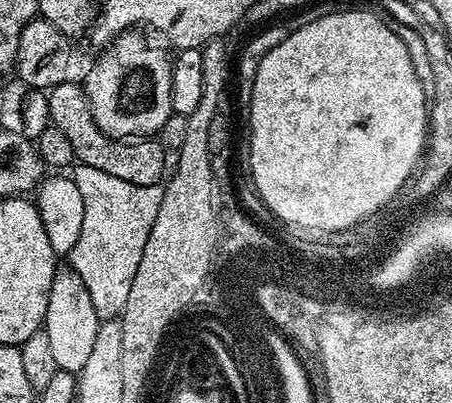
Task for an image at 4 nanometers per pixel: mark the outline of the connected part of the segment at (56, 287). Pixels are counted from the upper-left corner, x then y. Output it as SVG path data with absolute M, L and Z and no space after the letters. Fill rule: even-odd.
M73 268L56 269L53 284L50 285L49 304L46 306L46 320L43 328L52 345L53 360L60 370L73 371L76 374L84 368L93 349L95 336L101 323L96 308L90 299L85 282Z

